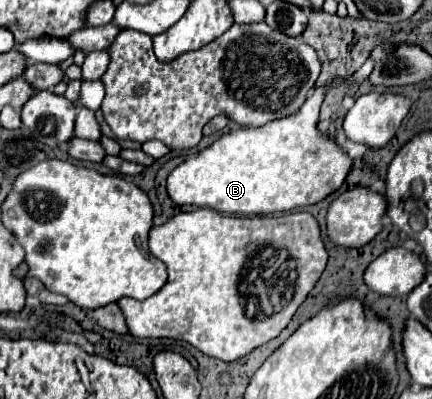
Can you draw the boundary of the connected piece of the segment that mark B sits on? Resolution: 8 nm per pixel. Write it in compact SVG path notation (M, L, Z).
M335 79L331 86L315 88L313 94L307 98L307 102L301 106L301 110L293 116L267 122L265 126L259 126L259 128L239 128L235 132L223 134L219 140L215 140L211 146L207 146L199 154L189 156L185 162L173 168L171 174L167 176L169 198L179 206L185 206L185 204L201 206L201 208L213 208L217 212L243 214L243 216L275 214L275 212L285 212L299 206L321 202L325 196L329 196L343 184L351 168L351 158L341 148L337 148L337 144L331 138L321 138L321 134L315 128L325 94L344 81Z

